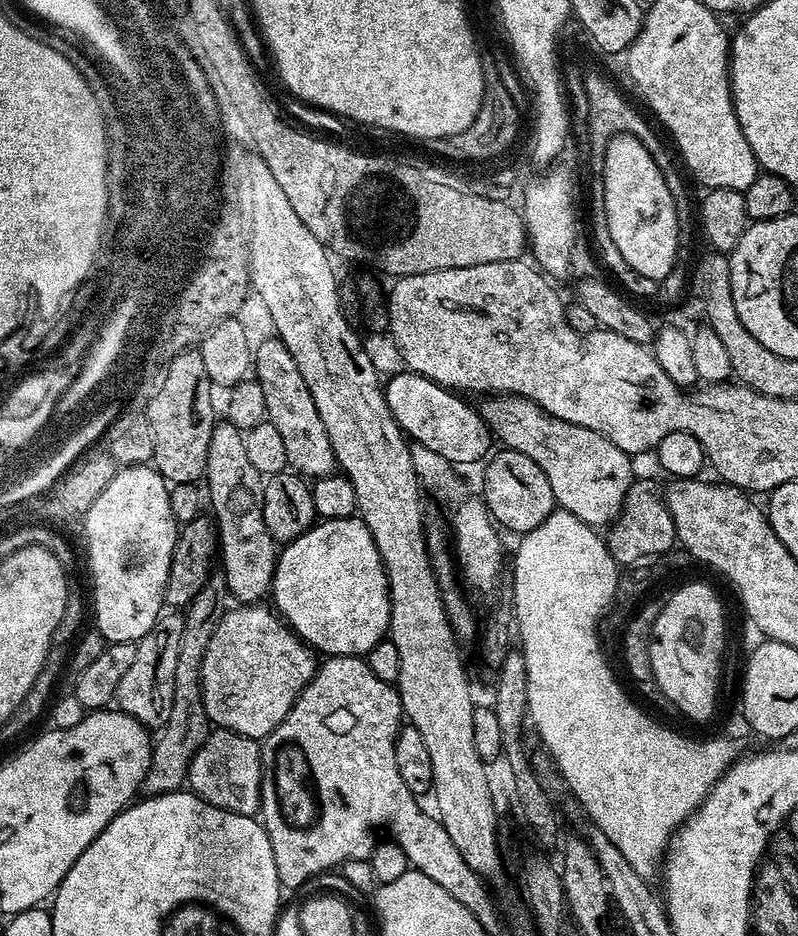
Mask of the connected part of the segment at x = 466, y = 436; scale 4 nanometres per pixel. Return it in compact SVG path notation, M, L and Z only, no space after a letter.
M400 370L397 376L392 376L389 380L387 377L383 390L386 406L390 406L390 414L411 443L426 446L429 450L434 450L434 454L442 454L442 458L446 458L454 466L479 465L489 455L488 447L494 444L494 437L479 411L473 405L471 408L464 401L467 399L463 395L457 394L453 389L443 388L430 378L419 376L417 372L407 370Z

